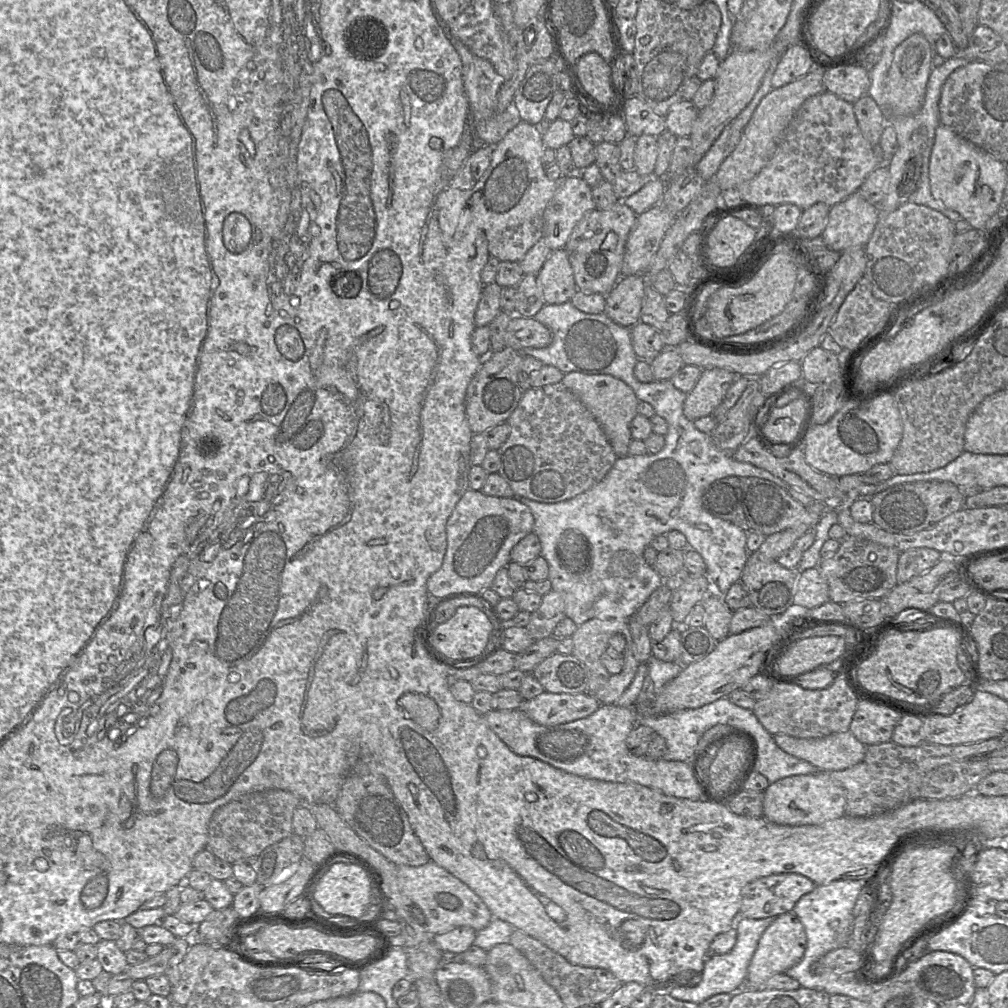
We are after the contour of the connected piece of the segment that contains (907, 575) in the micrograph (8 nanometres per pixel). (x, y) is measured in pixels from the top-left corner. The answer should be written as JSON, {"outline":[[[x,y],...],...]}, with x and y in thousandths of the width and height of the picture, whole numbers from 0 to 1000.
{"outline":[[[905,544],[893,549],[890,560],[890,579],[923,565],[933,557],[933,548],[924,544]]]}

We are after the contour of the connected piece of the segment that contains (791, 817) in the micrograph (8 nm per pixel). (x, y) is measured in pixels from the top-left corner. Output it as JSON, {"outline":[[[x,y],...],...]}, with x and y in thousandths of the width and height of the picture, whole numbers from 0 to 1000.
{"outline":[[[814,766],[776,772],[757,786],[757,811],[773,818],[813,818],[838,809],[838,800],[838,783]]]}

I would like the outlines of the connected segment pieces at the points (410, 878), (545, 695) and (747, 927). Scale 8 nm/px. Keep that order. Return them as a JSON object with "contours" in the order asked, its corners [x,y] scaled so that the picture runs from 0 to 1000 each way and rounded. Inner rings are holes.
{"contours":[[[[430,854],[415,860],[394,858],[394,870],[399,886],[410,896],[409,911],[426,928],[441,926],[459,919],[475,924],[489,912],[483,898],[468,882]]],[[[540,686],[529,693],[519,694],[514,704],[539,720],[552,720],[585,710],[596,697],[581,687],[572,688]]],[[[732,910],[729,916],[731,933],[727,941],[721,946],[703,948],[699,953],[695,973],[688,979],[672,979],[664,986],[672,992],[684,993],[693,997],[702,990],[715,986],[728,986],[730,983],[740,980],[740,968],[742,958],[752,939],[752,936],[758,924],[764,919],[768,911],[743,912]]]]}

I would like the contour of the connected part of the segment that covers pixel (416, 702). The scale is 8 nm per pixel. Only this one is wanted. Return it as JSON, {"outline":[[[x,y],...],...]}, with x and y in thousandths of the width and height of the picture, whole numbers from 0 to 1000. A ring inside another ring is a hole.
{"outline":[[[404,687],[396,693],[396,698],[406,711],[423,724],[431,724],[438,711],[434,697],[419,688]]]}

